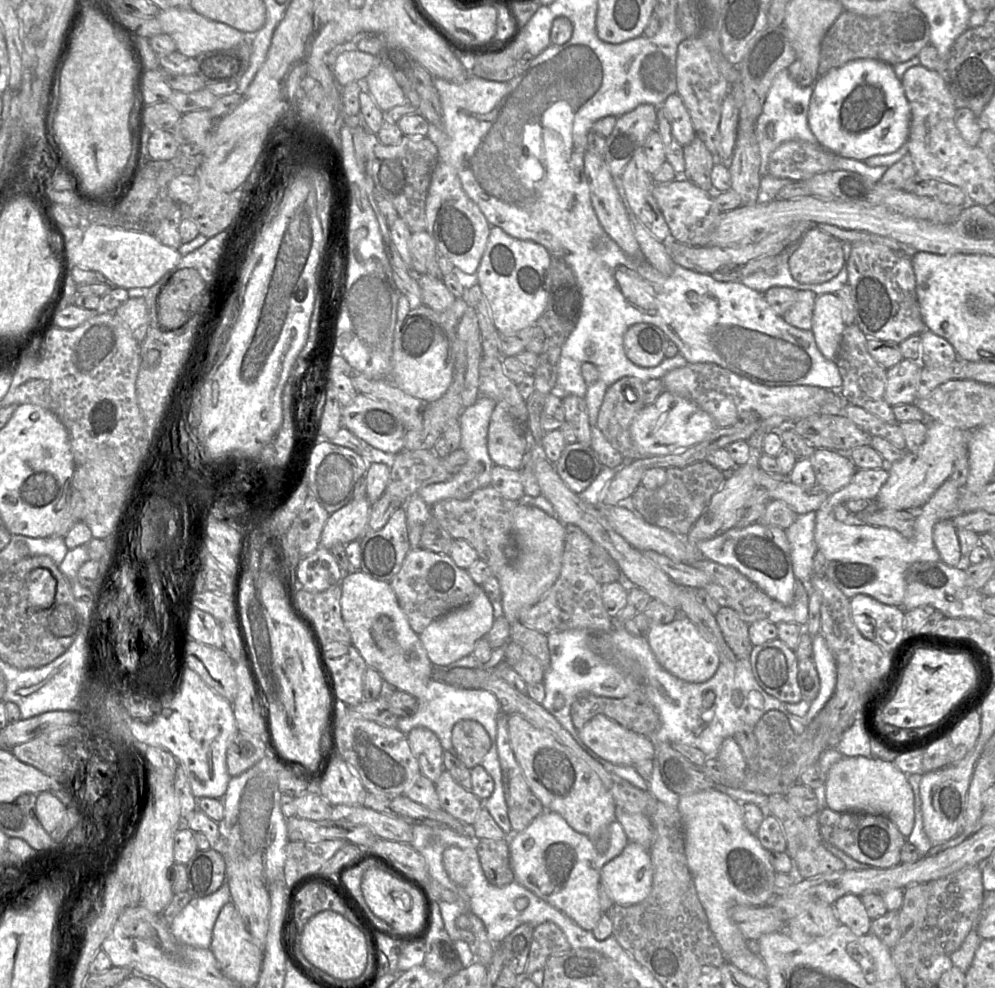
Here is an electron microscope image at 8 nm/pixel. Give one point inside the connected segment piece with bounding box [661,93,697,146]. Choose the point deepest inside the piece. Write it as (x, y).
(673, 108)

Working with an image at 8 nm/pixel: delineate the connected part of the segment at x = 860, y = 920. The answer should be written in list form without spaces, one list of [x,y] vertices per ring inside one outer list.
[[[845,894],[833,903],[833,907],[839,922],[847,926],[854,934],[870,933],[871,919],[860,896]]]

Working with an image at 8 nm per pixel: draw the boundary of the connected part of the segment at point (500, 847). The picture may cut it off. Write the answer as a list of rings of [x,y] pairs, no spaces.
[[[483,839],[476,846],[476,853],[489,883],[503,887],[515,880],[509,853],[509,839]]]

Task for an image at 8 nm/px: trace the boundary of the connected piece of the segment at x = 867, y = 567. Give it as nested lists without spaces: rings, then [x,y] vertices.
[[[888,466],[878,469],[857,470],[850,483],[834,494],[830,494],[827,501],[816,512],[814,537],[817,550],[825,558],[826,580],[832,582],[848,599],[856,595],[866,595],[880,603],[902,608],[906,589],[905,572],[908,567],[917,562],[937,562],[941,560],[933,542],[933,529],[938,521],[946,519],[947,511],[957,500],[961,489],[950,478],[946,480],[932,497],[916,511],[915,534],[911,539],[903,537],[899,532],[890,528],[872,526],[866,523],[841,522],[835,518],[834,509],[839,504],[857,499],[873,501],[887,481],[888,476]]]

